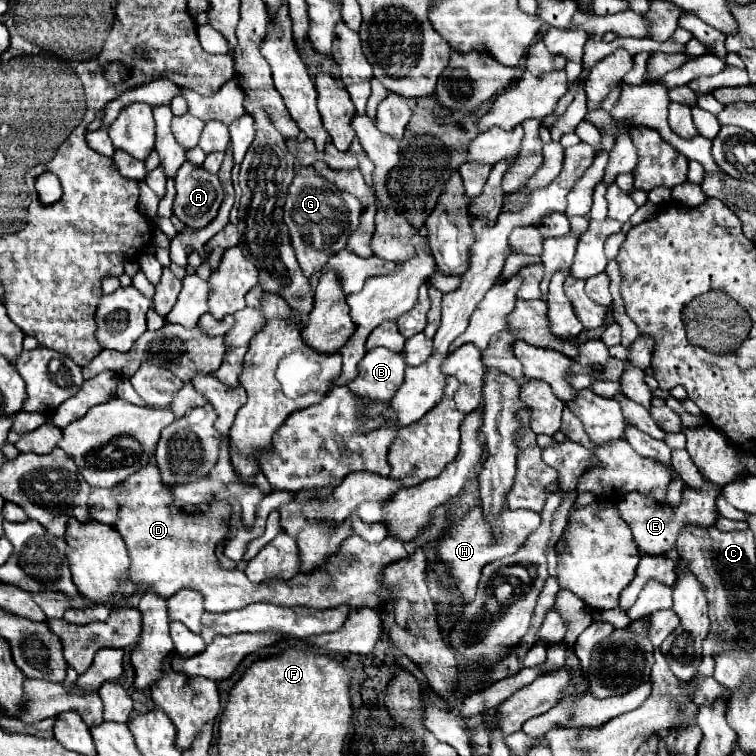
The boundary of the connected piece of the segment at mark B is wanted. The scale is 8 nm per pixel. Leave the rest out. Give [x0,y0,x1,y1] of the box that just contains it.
[348,348,404,402]

